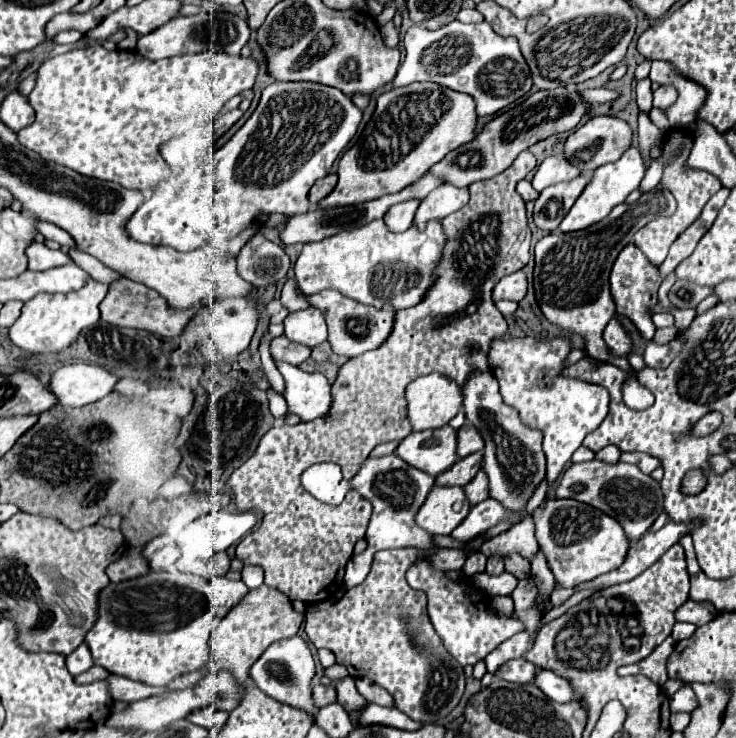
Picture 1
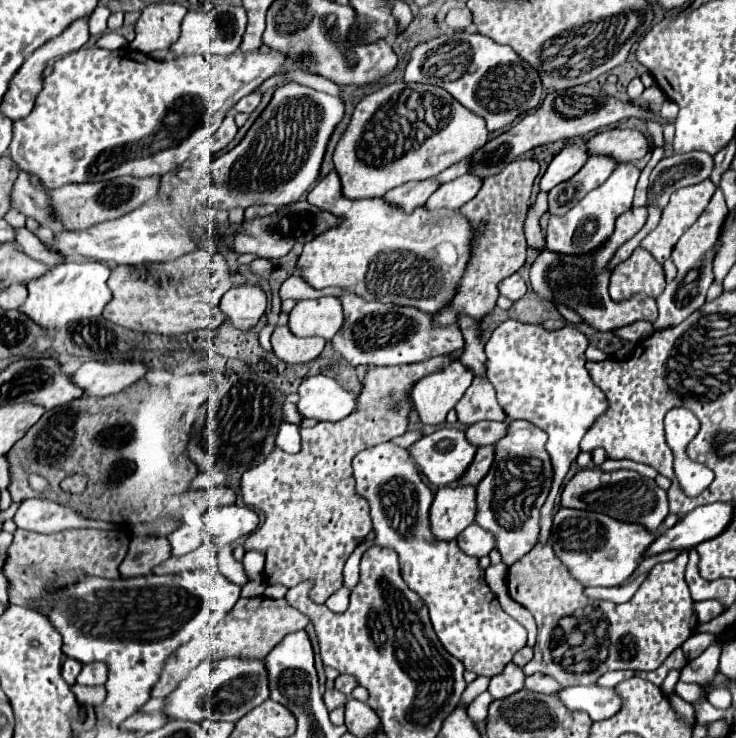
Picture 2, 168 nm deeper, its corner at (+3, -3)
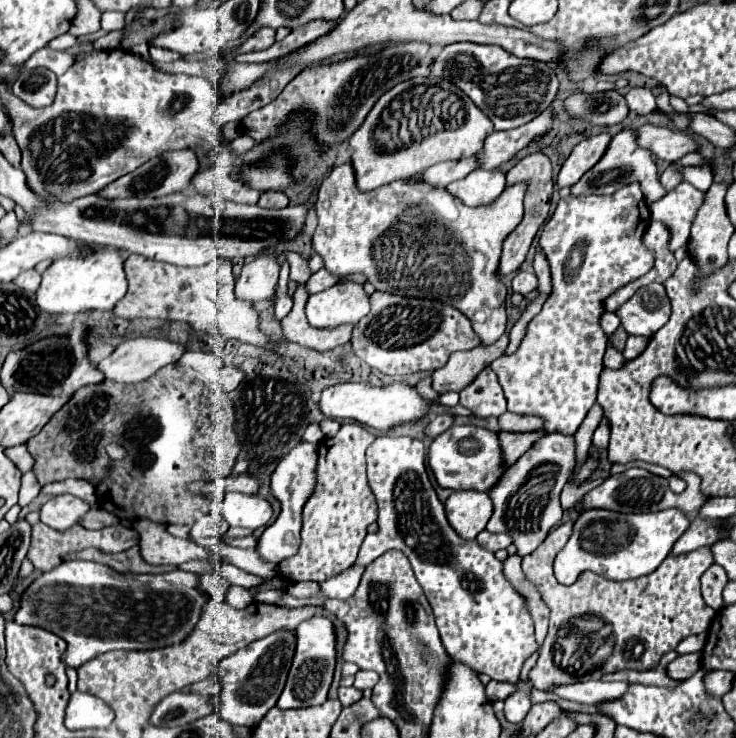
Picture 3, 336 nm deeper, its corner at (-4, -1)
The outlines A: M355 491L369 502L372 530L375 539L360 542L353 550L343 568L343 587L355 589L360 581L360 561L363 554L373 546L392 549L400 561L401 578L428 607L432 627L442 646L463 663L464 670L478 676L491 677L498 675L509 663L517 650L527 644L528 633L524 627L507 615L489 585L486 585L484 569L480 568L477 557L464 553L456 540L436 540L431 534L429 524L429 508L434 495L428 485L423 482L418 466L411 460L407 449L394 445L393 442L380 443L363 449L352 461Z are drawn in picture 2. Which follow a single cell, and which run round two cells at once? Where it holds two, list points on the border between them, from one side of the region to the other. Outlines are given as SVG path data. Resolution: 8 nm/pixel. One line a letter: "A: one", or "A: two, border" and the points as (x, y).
A: one

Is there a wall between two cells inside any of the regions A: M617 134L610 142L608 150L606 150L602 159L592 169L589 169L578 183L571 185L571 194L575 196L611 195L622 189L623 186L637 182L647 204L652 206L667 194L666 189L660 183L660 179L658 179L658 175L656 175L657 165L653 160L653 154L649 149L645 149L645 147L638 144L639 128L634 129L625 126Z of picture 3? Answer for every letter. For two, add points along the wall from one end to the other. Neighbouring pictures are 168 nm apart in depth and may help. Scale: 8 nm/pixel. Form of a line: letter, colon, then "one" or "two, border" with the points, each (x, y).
A: one

